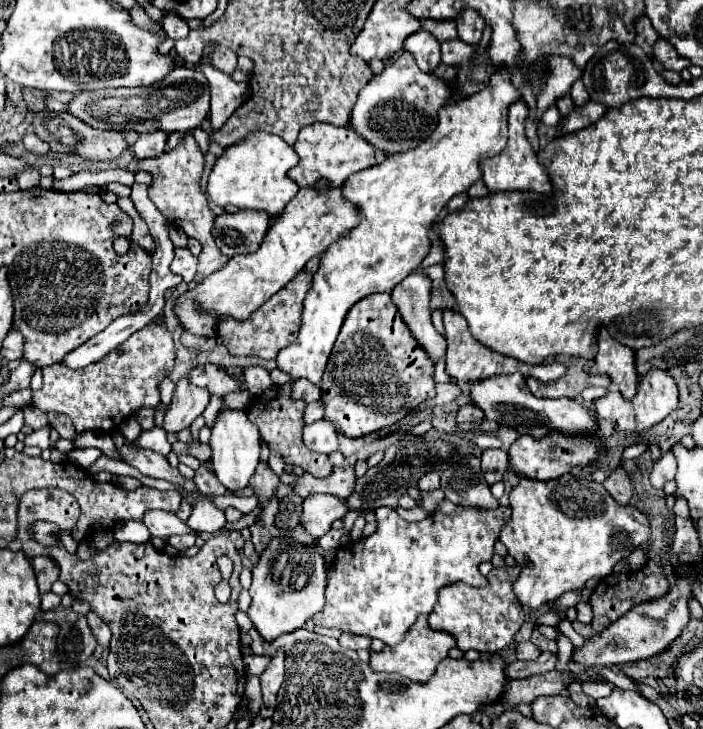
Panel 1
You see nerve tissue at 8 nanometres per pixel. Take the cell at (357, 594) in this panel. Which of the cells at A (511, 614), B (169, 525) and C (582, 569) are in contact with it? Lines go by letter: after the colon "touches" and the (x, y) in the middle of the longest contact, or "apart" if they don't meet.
A: touches (453, 584)
B: apart
C: touches (506, 523)

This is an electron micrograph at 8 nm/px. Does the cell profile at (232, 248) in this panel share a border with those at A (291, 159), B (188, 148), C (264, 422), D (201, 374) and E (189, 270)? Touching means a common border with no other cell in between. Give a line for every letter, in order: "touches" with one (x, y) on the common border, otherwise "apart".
A: touches (258, 210)
B: touches (216, 243)
C: apart
D: apart
E: apart

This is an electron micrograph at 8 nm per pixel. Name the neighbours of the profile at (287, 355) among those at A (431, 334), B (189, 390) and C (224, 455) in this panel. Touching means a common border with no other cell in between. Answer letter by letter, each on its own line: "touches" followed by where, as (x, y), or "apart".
A: touches (403, 278)
B: apart
C: apart

